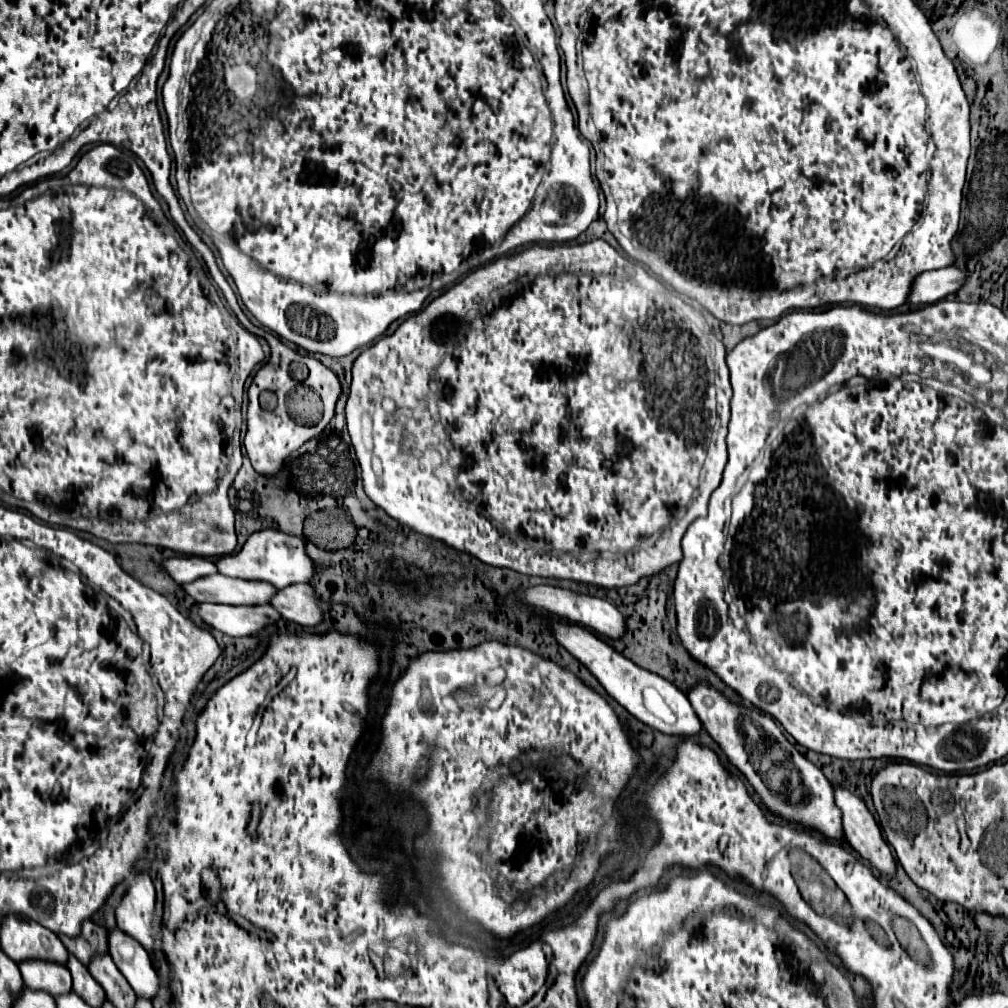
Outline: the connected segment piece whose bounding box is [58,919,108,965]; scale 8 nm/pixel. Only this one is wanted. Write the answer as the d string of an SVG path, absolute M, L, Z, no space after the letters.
M90 919L82 923L80 935L78 939L68 939L66 935L58 935L60 941L64 943L64 947L78 957L84 965L88 965L90 957L96 953L106 953L108 951L108 931L96 923L92 923Z

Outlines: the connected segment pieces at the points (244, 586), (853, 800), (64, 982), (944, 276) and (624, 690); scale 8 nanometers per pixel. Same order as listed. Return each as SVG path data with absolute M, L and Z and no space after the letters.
M224 575L200 577L182 585L194 601L202 603L226 603L226 605L264 605L276 593L276 587L264 581L244 581Z
M834 783L834 799L842 811L842 827L848 843L878 871L890 875L894 871L894 857L866 803L838 783Z
M26 959L20 965L20 973L24 979L24 985L30 989L42 989L50 995L58 997L62 993L68 993L72 989L70 971L62 963L52 963L44 959Z
M944 267L936 271L926 271L914 277L910 285L908 305L930 305L938 299L944 299L950 293L956 293L964 283L964 275L956 267Z
M550 621L550 633L552 637L564 647L570 655L574 655L606 689L610 697L614 697L624 709L628 709L636 719L646 723L652 729L658 729L668 735L698 735L702 723L696 717L696 711L692 709L686 695L672 685L670 681L662 679L656 673L650 673L638 665L634 665L630 659L626 659L622 653L618 653L614 647L598 639L594 633L580 625L568 625L560 621Z

